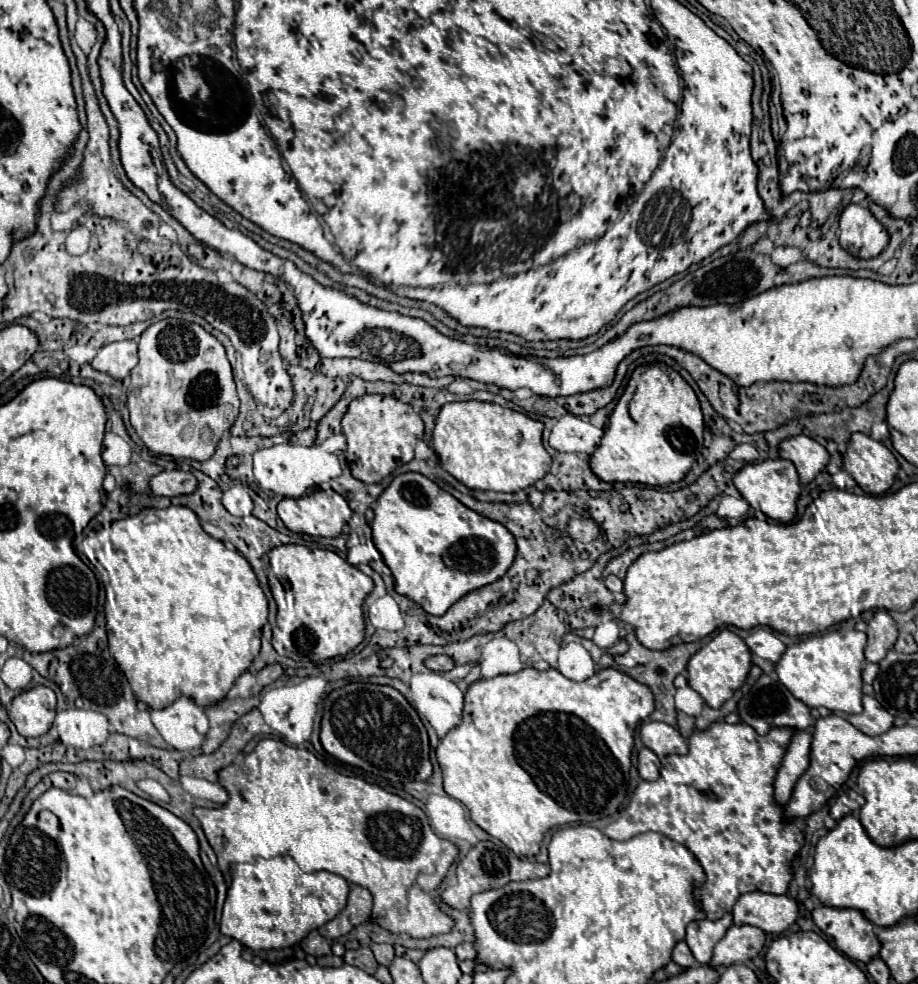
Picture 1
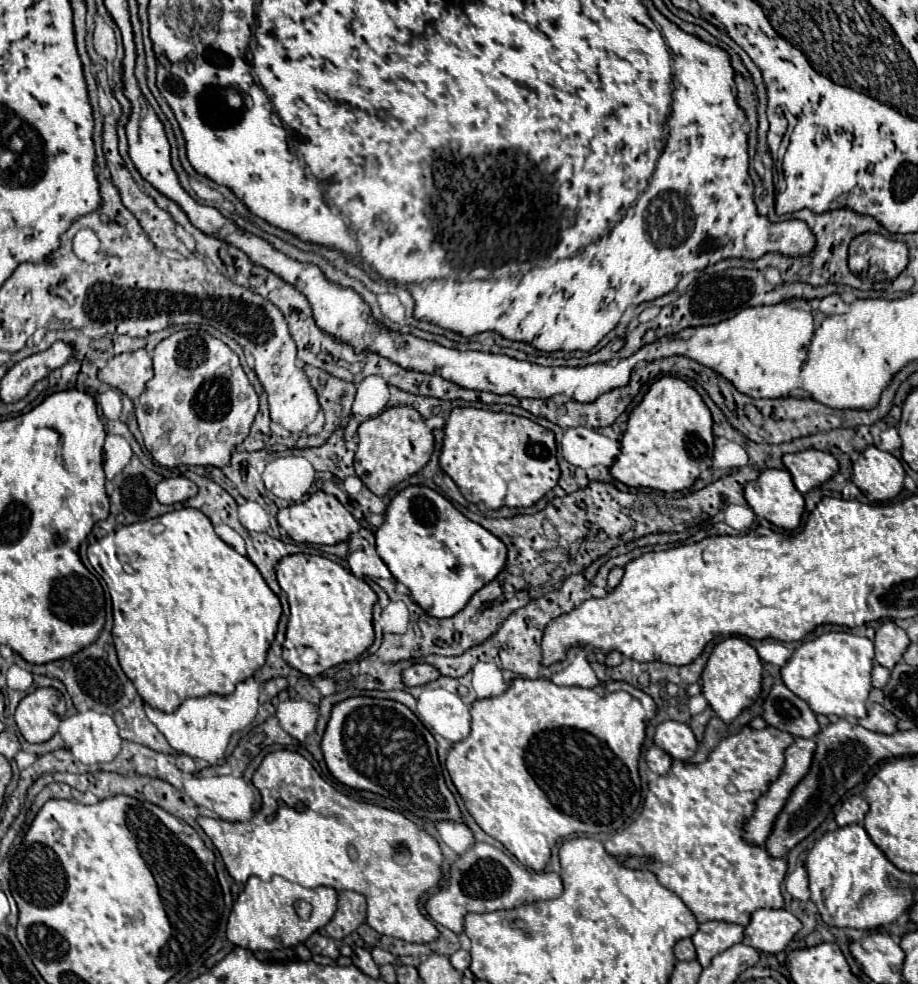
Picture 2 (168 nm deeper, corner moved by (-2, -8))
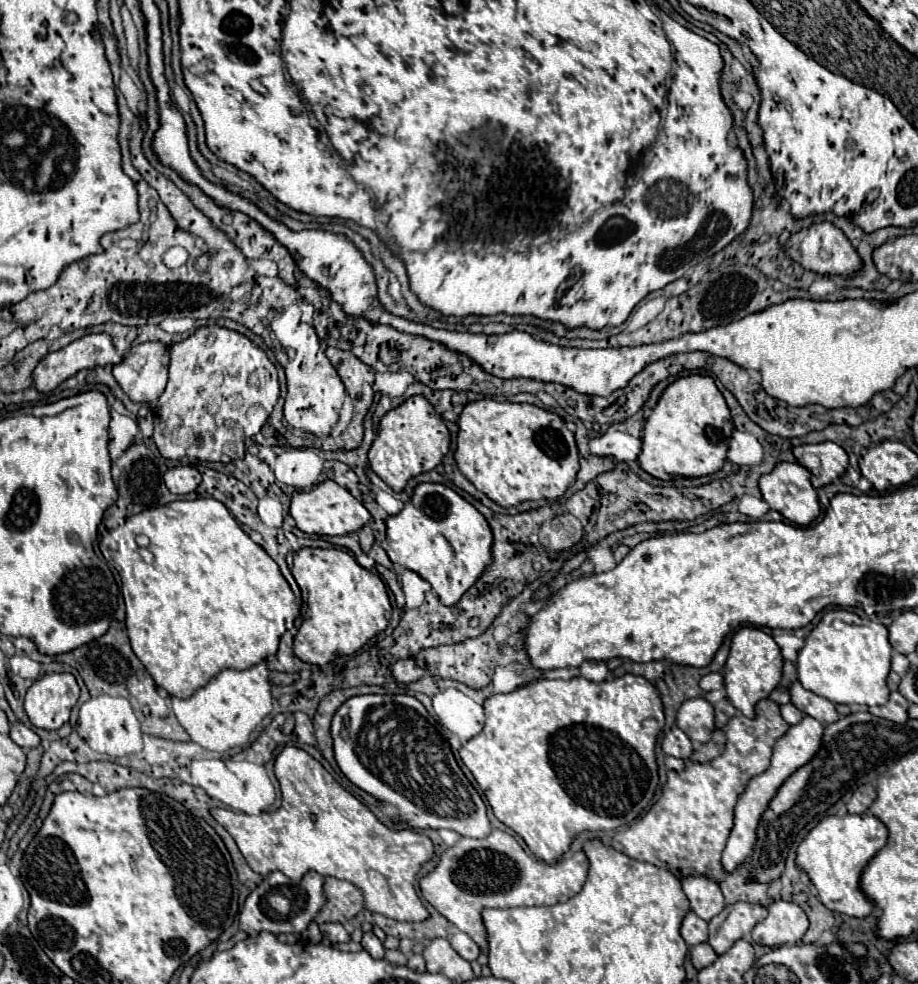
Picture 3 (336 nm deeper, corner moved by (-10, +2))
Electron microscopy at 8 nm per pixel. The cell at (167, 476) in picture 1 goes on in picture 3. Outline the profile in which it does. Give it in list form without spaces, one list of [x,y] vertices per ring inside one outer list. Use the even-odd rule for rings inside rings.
[[[176,466],[164,474],[164,482],[172,494],[188,494],[198,488],[202,476],[194,466]]]

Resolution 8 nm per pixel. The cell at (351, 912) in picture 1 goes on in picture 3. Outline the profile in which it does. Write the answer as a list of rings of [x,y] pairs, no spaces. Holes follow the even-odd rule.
[[[326,878],[324,880],[324,892],[326,892],[326,906],[320,910],[316,922],[348,922],[364,908],[364,894],[360,888],[346,880],[338,878]]]

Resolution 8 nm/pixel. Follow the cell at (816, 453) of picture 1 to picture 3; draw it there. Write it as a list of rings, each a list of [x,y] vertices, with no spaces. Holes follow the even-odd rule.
[[[834,442],[804,444],[792,448],[796,460],[812,474],[812,486],[822,488],[848,468],[848,454]]]

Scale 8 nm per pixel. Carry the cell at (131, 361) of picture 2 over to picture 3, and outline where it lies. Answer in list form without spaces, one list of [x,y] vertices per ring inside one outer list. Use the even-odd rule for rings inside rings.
[[[144,342],[132,346],[124,358],[112,366],[120,388],[134,402],[154,402],[168,380],[168,346],[162,342]]]

